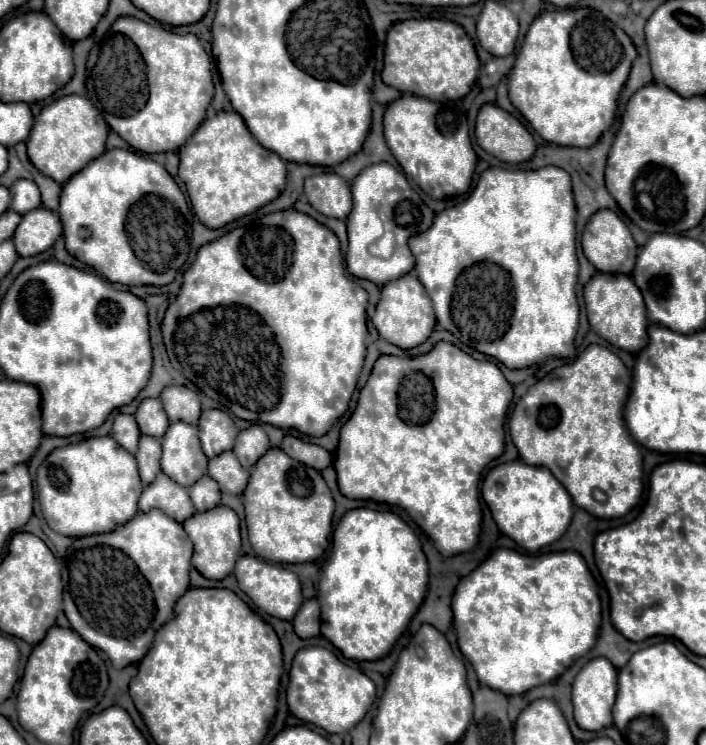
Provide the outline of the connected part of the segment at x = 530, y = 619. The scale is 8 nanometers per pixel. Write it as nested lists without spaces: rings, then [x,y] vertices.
[[[499,548],[458,583],[452,612],[460,651],[472,663],[478,681],[504,695],[522,695],[532,687],[558,679],[576,657],[592,649],[600,627],[596,582],[584,557],[576,551],[531,555]]]

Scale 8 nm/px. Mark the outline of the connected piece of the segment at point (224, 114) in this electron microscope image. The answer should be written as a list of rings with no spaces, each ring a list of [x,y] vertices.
[[[220,111],[212,119],[206,119],[190,137],[190,141],[184,147],[180,147],[178,155],[178,177],[186,187],[196,217],[210,229],[224,227],[234,219],[254,213],[256,209],[274,201],[286,187],[286,161],[280,159],[274,151],[260,147],[260,143],[252,139],[250,131],[246,129],[240,115],[236,115],[236,111]]]

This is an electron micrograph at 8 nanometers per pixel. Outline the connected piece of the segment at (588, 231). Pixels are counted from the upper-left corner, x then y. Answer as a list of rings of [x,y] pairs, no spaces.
[[[602,209],[590,217],[590,221],[582,233],[582,249],[584,249],[586,259],[598,271],[602,271],[602,273],[624,273],[624,275],[632,273],[632,267],[636,263],[636,253],[638,253],[638,247],[632,239],[630,229],[626,227],[626,223],[614,211],[608,211],[608,209]]]

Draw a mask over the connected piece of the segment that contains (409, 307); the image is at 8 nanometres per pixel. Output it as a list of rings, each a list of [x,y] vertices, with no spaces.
[[[408,273],[408,275],[396,279],[392,283],[386,283],[382,287],[382,295],[376,305],[376,313],[372,317],[372,323],[388,343],[392,343],[400,349],[418,347],[430,337],[430,333],[436,325],[436,315],[432,309],[432,301],[428,299],[428,293],[424,291],[424,287],[416,279],[416,275]]]

